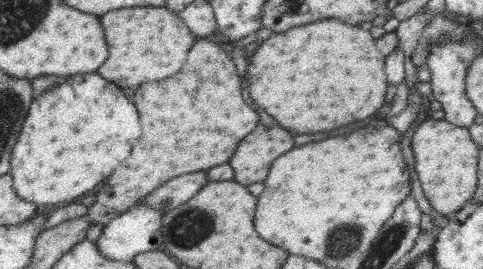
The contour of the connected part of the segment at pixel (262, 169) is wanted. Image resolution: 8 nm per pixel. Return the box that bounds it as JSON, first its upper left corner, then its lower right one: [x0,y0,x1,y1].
[229,82,295,186]

